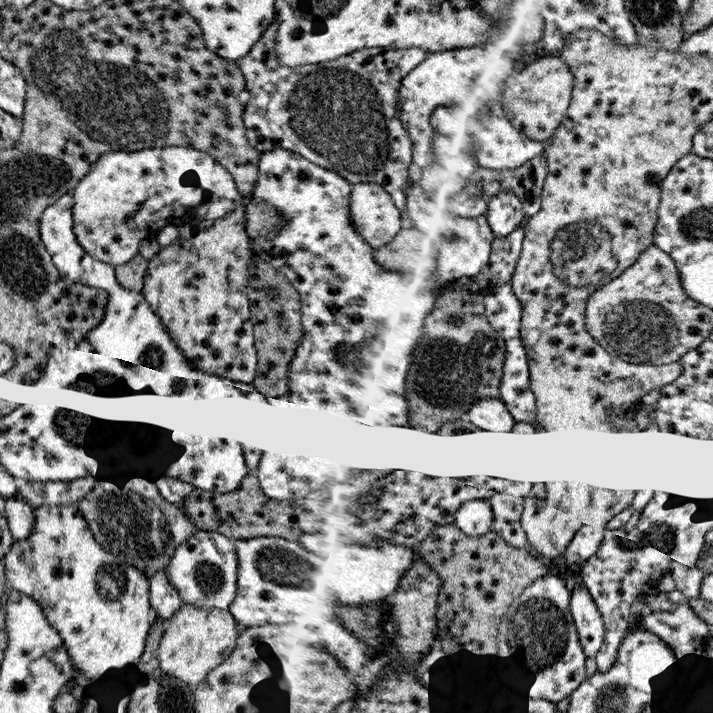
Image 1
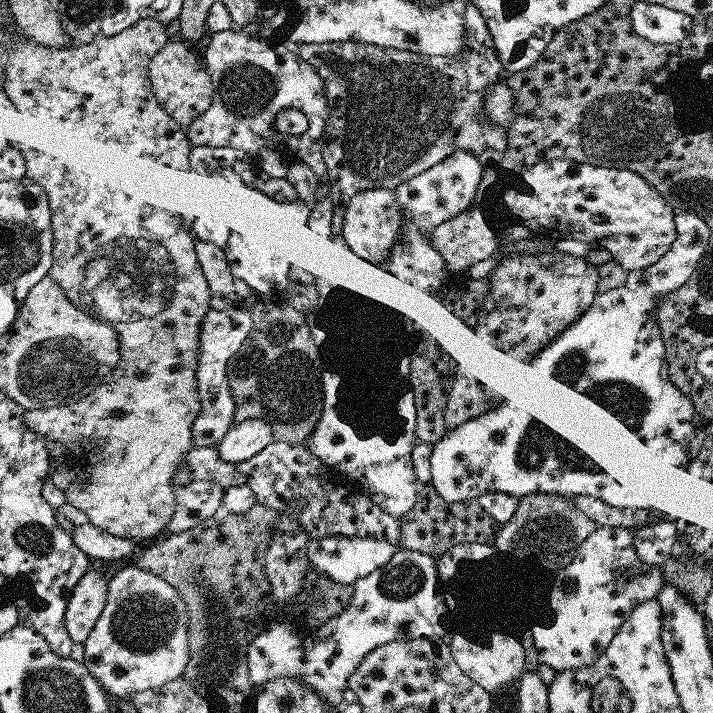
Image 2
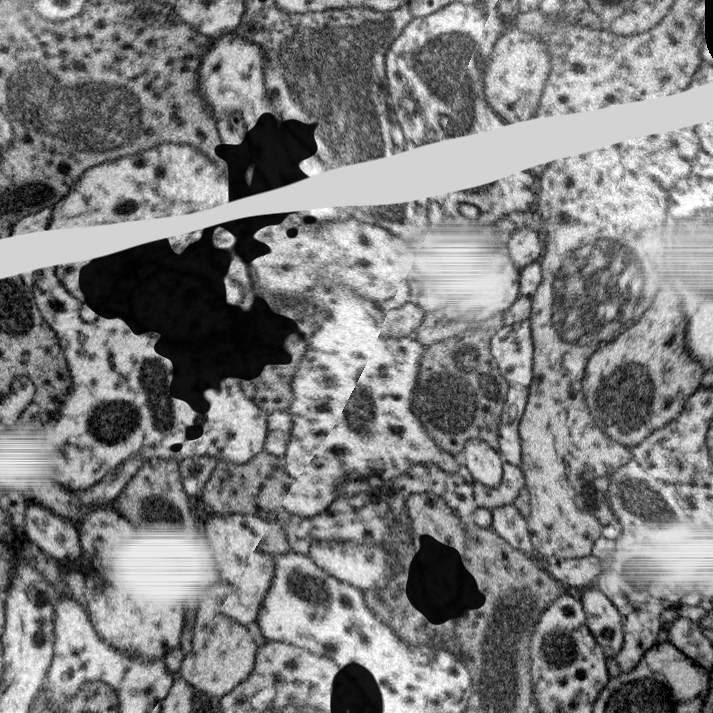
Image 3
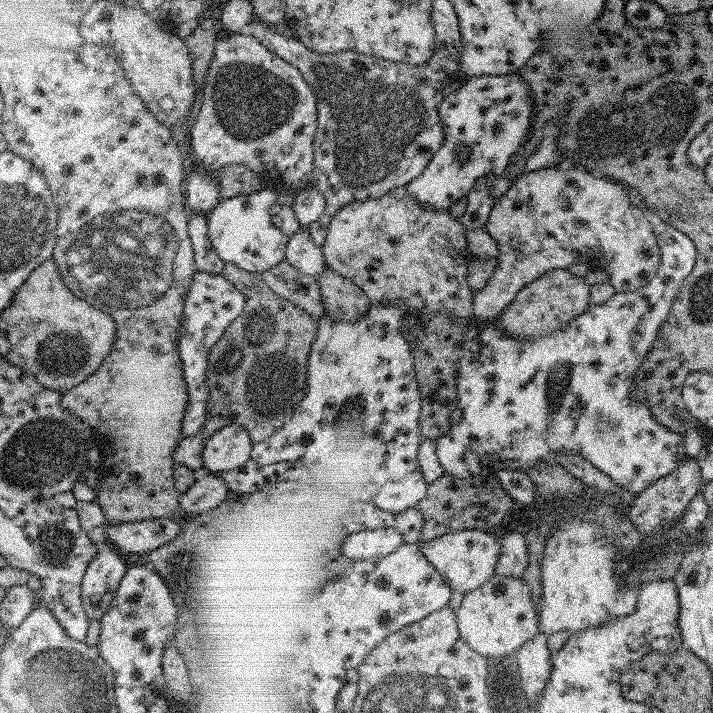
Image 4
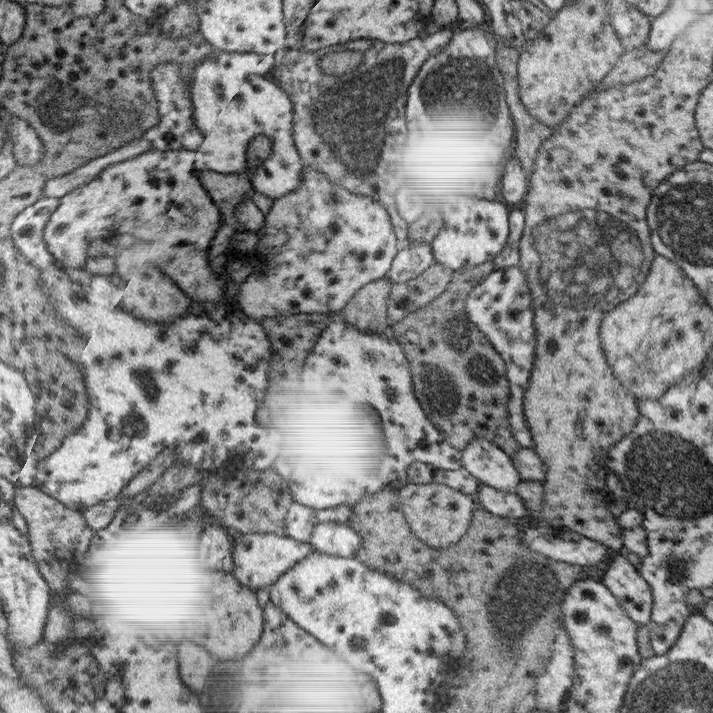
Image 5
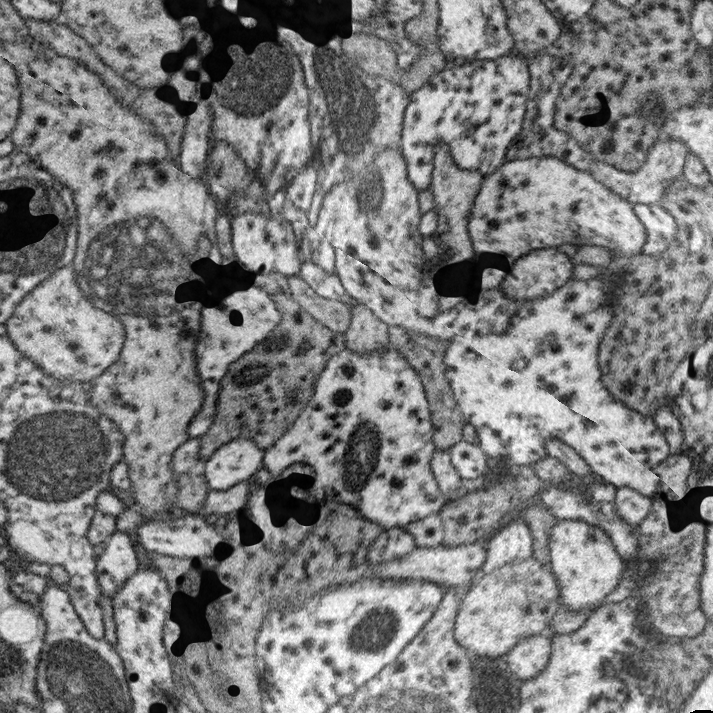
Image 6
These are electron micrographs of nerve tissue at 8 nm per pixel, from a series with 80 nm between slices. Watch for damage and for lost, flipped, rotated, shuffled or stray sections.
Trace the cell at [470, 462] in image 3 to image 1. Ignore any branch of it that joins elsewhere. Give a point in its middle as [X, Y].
[486, 414]

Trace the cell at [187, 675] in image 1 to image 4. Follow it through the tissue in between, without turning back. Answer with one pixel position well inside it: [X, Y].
[500, 618]

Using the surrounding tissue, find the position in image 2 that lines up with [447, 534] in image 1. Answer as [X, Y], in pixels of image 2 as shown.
[265, 515]

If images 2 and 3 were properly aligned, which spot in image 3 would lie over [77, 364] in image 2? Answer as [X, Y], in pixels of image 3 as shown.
[607, 391]

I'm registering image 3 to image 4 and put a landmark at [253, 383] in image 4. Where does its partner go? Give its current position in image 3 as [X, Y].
[469, 405]

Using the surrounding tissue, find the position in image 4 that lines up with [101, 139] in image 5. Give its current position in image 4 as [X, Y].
[622, 153]

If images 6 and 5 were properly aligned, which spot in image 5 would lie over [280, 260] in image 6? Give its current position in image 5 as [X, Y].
[462, 246]

